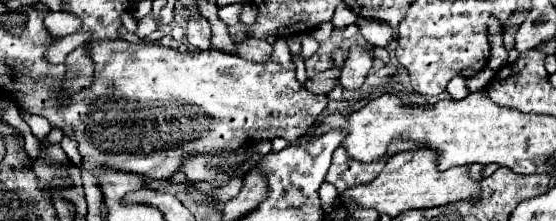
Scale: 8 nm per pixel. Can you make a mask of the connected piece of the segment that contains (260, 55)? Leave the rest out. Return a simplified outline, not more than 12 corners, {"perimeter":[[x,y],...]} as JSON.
{"perimeter":[[245,36],[235,40],[235,54],[245,60],[267,60],[271,44]]}

